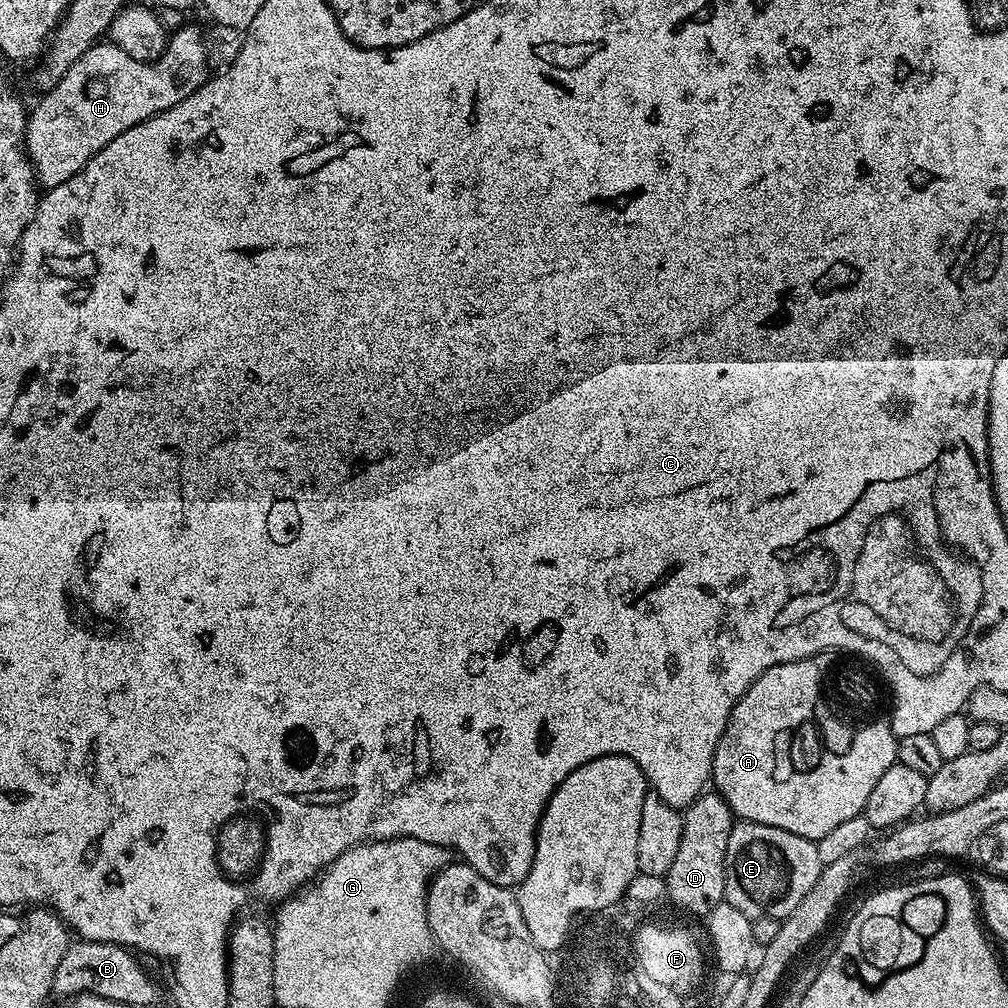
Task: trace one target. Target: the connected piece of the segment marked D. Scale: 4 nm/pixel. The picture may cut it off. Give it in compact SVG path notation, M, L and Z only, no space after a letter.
M715 790L701 792L693 804L683 809L682 815L684 826L681 842L666 875L668 898L682 911L689 912L692 916L707 918L714 906L725 903L724 863L734 817L730 806Z

